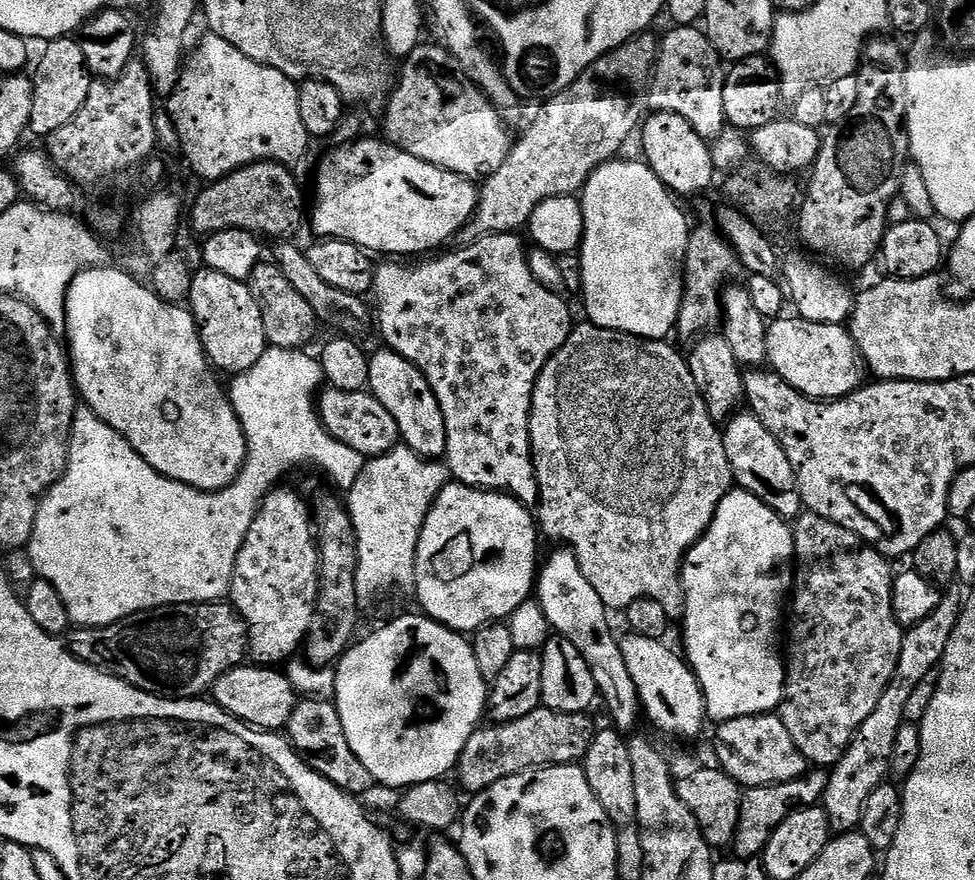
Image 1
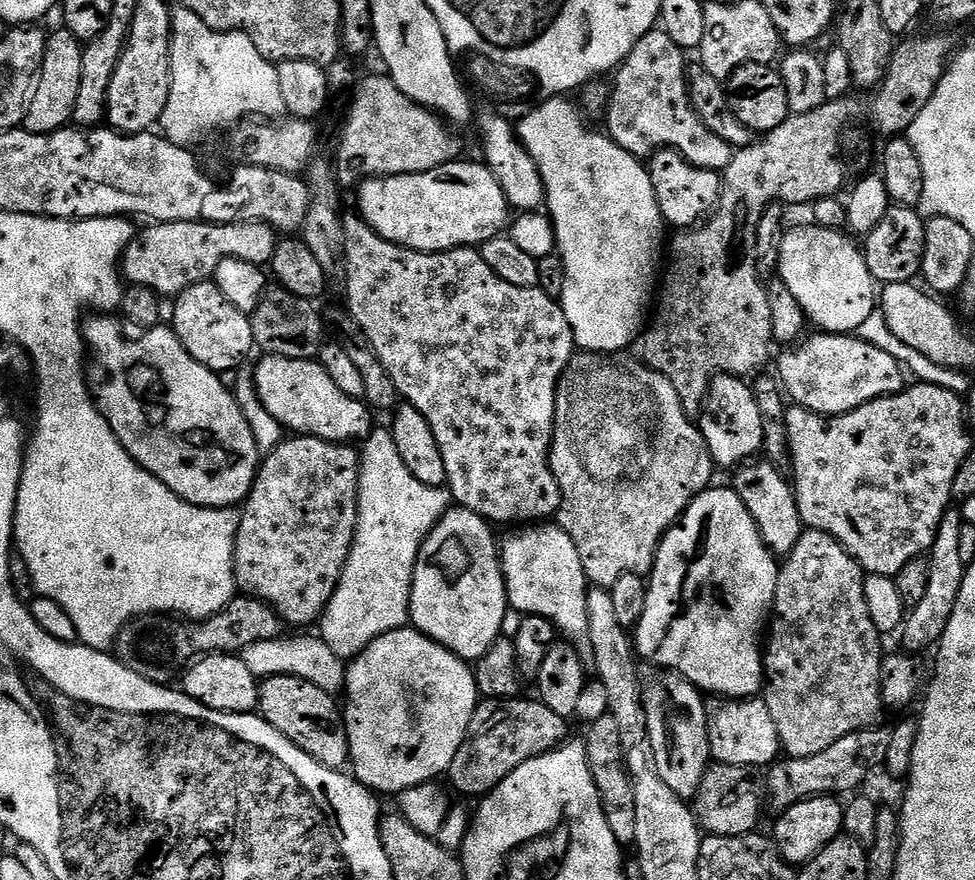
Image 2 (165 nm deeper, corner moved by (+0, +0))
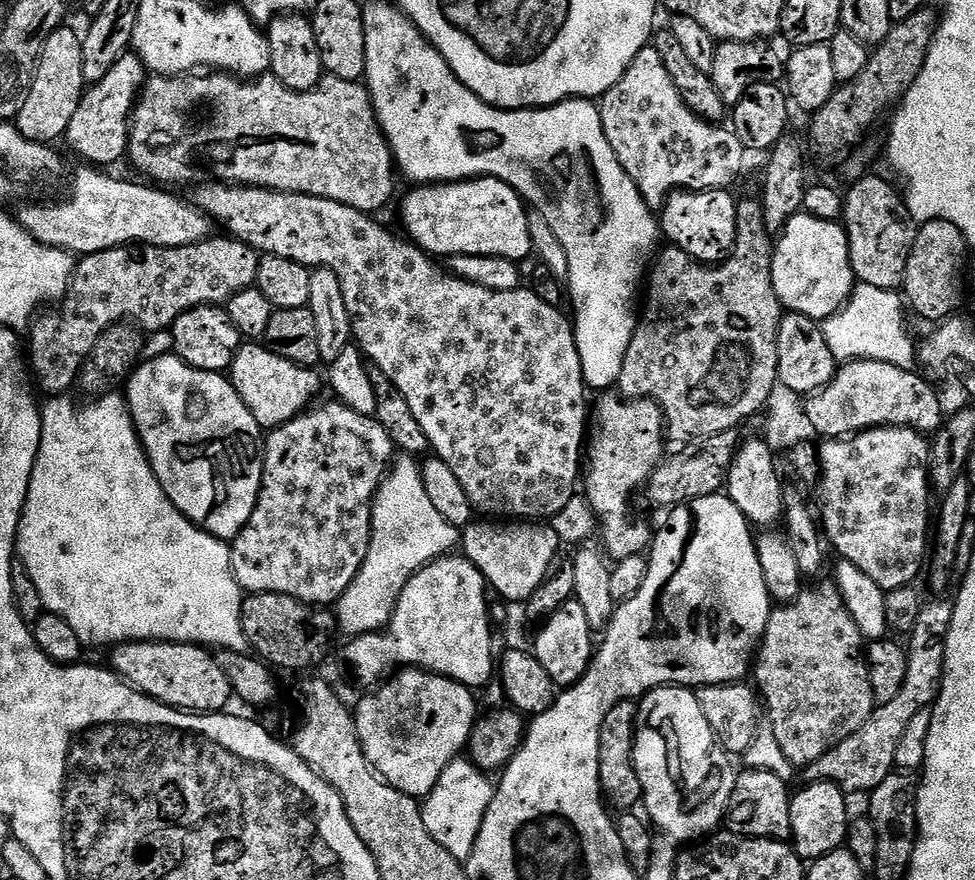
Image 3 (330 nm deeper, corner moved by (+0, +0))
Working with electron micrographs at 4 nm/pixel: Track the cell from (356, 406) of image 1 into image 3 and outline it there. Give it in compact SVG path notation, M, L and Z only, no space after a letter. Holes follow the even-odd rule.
M244 342L232 363L230 379L242 402L246 402L250 414L254 414L258 426L262 430L271 430L290 422L315 401L312 399L319 394L320 384L322 388L322 376L318 373L303 368L301 364L286 362L286 358L278 358L278 354L271 352L263 343Z

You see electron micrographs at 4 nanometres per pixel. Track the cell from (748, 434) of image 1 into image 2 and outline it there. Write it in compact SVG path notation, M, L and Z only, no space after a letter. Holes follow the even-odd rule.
M760 458L735 469L734 476L736 493L742 498L746 510L750 510L758 526L758 534L769 552L777 558L791 554L794 546L798 546L798 538L806 529L798 514L796 489L786 479L785 473L775 468L767 459Z

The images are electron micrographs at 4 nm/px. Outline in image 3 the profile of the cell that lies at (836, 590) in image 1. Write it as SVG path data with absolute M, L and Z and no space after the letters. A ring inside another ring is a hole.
M832 582L816 584L813 588L812 585L805 587L798 599L791 600L789 604L773 607L770 618L766 622L764 638L761 640L760 647L754 657L754 676L755 672L756 684L754 683L754 688L762 701L763 711L765 713L768 711L768 718L766 714L767 727L772 730L782 754L786 754L786 758L790 758L790 762L797 766L807 766L818 762L818 758L822 758L822 754L834 750L834 746L838 746L838 742L850 738L850 734L857 732L868 721L874 707L866 663L865 638L858 630L858 626L854 626L854 618L850 618L850 610L846 610L846 602L842 602L842 594L836 589L835 583Z

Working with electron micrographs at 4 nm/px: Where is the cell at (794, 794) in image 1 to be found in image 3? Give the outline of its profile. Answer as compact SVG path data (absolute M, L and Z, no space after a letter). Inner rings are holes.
M932 598L925 603L922 614L918 614L918 626L906 640L908 661L905 681L898 694L890 702L873 707L868 721L857 732L850 734L834 750L822 754L818 762L803 769L804 780L815 782L825 780L836 784L845 794L864 792L871 794L896 768L896 751L908 723L914 714L931 709L940 694L940 681L944 678L944 659L946 658L946 634L952 621L953 601L948 598Z

